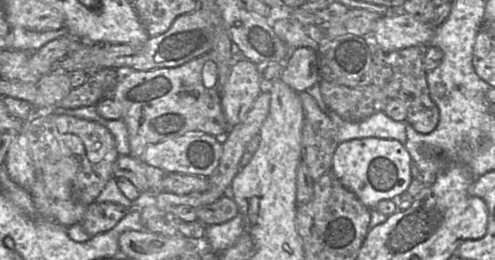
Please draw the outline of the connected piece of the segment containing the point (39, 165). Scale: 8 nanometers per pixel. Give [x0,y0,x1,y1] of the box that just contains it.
[21,112,130,237]

